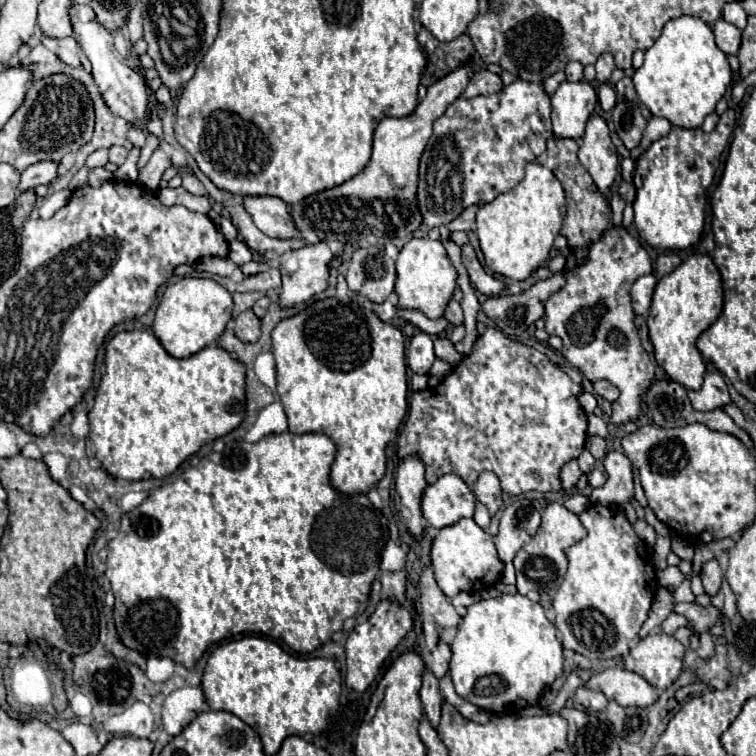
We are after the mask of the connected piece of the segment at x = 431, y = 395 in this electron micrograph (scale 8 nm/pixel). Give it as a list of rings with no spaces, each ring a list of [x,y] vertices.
[[[488,327],[484,331],[484,335],[478,337],[478,341],[474,343],[474,349],[472,353],[464,355],[464,359],[452,367],[452,371],[436,385],[436,387],[426,387],[424,391],[416,391],[412,395],[412,401],[410,401],[410,411],[408,411],[408,419],[400,431],[400,437],[398,437],[398,459],[406,459],[410,455],[418,455],[426,467],[426,483],[434,483],[438,477],[442,477],[444,473],[454,473],[458,477],[464,479],[466,485],[474,485],[478,475],[482,471],[494,471],[502,483],[502,491],[506,491],[508,495],[522,495],[526,491],[560,491],[562,489],[562,483],[560,483],[560,469],[564,463],[568,463],[570,459],[576,459],[582,449],[584,449],[584,443],[586,443],[586,413],[584,409],[580,407],[578,403],[578,395],[582,393],[582,387],[578,383],[574,383],[560,367],[556,367],[544,353],[536,351],[534,347],[528,347],[524,343],[518,343],[518,341],[512,341],[508,337],[504,337],[498,329],[494,327]]]

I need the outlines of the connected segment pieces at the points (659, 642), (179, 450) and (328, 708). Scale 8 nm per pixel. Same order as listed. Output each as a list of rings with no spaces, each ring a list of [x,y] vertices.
[[[654,631],[628,651],[624,657],[624,669],[638,673],[656,689],[666,689],[680,677],[682,659],[682,643],[672,635]]]
[[[124,331],[118,333],[110,339],[108,347],[106,347],[106,373],[100,381],[100,387],[96,391],[96,401],[94,407],[90,409],[88,417],[90,417],[90,435],[88,435],[88,453],[92,457],[96,457],[102,467],[116,479],[130,479],[130,481],[140,481],[140,479],[162,479],[168,477],[170,473],[174,473],[186,457],[190,457],[192,453],[196,453],[202,445],[234,431],[246,415],[246,367],[244,363],[240,363],[240,359],[234,359],[228,351],[224,351],[222,347],[204,347],[202,351],[186,357],[186,359],[176,359],[172,355],[166,353],[166,349],[162,347],[162,343],[158,341],[158,337],[152,331]]]
[[[244,637],[218,645],[210,653],[202,675],[202,691],[210,709],[234,713],[244,723],[248,723],[260,735],[264,753],[268,755],[278,753],[282,741],[290,735],[320,733],[328,725],[330,715],[338,709],[340,683],[342,679],[332,659],[296,659],[280,645],[264,637]]]

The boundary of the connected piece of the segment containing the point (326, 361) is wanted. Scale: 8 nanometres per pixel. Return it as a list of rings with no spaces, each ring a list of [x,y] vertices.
[[[336,297],[318,299],[294,317],[282,319],[272,331],[280,403],[292,433],[324,433],[336,443],[332,485],[344,493],[366,493],[386,471],[386,445],[398,435],[406,417],[406,361],[402,331],[384,323],[372,309],[358,301],[342,303]]]

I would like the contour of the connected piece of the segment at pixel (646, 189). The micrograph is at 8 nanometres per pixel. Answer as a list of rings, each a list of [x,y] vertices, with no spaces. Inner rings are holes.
[[[728,109],[716,129],[712,133],[704,133],[702,129],[680,129],[674,127],[666,137],[654,141],[642,157],[636,161],[634,169],[634,187],[636,187],[636,199],[634,199],[634,225],[638,229],[638,235],[642,241],[646,241],[650,247],[656,249],[688,249],[700,241],[705,222],[706,191],[714,181],[714,173],[720,165],[720,157],[724,149],[730,143],[730,135],[736,123],[734,109]]]

